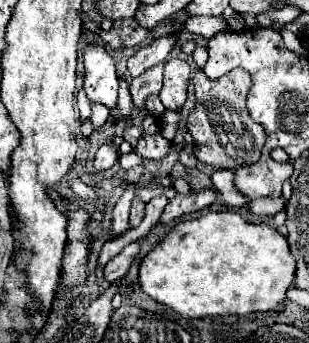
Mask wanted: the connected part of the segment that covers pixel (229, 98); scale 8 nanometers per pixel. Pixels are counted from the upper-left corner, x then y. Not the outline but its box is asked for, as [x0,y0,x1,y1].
[188,68,266,168]

